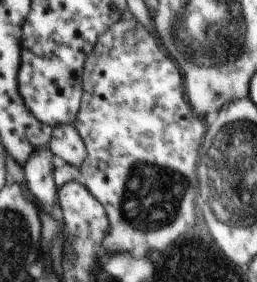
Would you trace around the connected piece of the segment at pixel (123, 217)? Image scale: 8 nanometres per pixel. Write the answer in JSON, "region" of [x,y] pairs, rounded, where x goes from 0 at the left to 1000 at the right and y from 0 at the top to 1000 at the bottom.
{"region":[[[521,60],[451,74],[385,121],[327,209],[315,365],[280,443],[319,482],[339,535],[339,560],[311,589],[319,652],[401,723],[424,780],[389,901],[459,887],[506,894],[529,915],[576,894],[638,901],[638,872],[755,794],[763,567],[794,482],[794,433],[716,362],[712,277],[669,216]]]}

